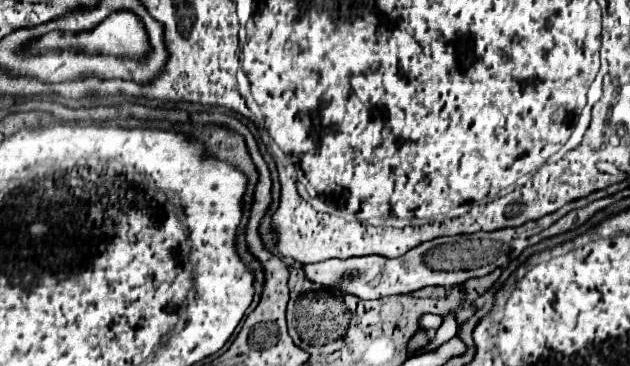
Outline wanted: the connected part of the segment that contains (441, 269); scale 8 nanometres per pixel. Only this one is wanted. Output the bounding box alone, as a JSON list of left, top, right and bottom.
[302,209,564,299]

